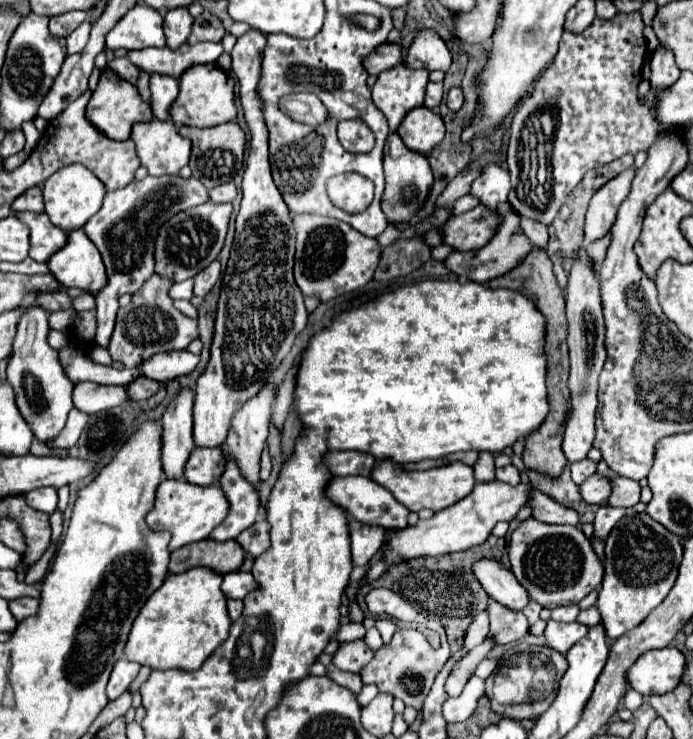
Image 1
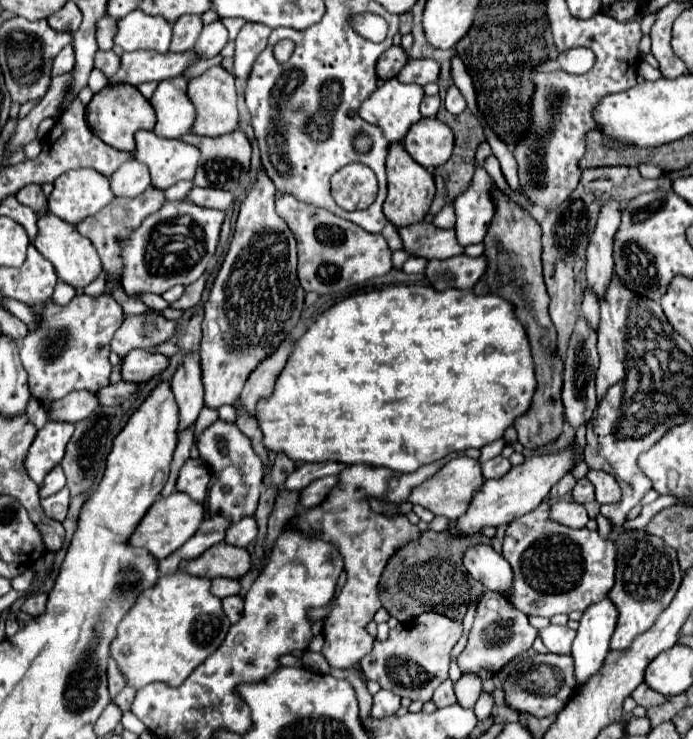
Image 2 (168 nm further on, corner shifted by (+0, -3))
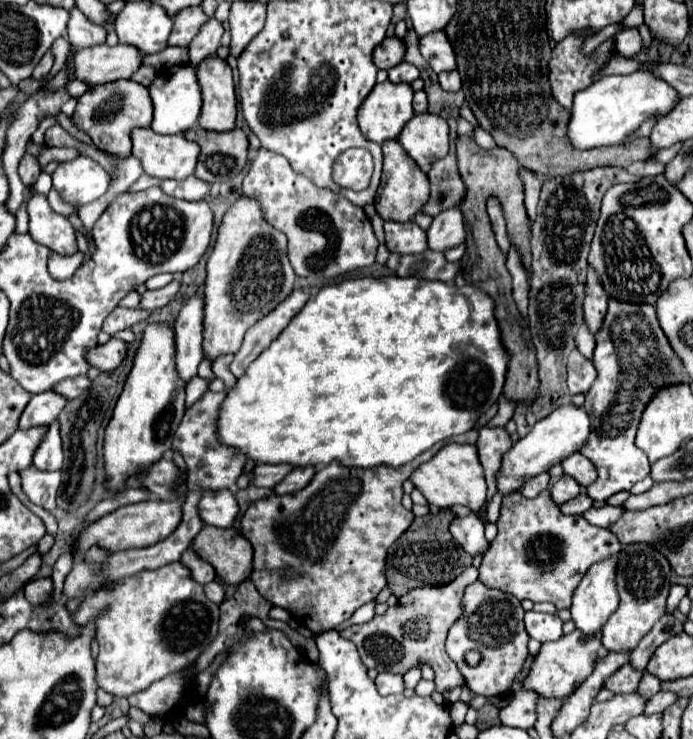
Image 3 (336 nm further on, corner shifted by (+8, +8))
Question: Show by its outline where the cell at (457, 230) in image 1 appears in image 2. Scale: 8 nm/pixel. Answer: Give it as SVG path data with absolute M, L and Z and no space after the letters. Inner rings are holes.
M417 223L399 229L403 249L411 257L425 257L425 259L449 259L463 253L463 247L457 243L453 229L443 231L437 229L433 223Z

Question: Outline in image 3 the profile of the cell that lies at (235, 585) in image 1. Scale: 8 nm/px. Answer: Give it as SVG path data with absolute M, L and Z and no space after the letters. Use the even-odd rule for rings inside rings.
M191 548L183 552L181 562L191 570L193 580L197 580L199 584L207 584L207 582L211 582L211 580L215 580L215 578L217 578L215 568L213 568L213 566L209 566L205 560L197 558L197 554L195 554Z

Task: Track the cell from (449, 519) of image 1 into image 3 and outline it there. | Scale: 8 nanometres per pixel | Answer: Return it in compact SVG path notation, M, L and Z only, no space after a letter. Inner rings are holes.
M571 404L559 406L547 418L537 422L525 438L521 438L517 444L509 448L509 452L501 460L501 472L497 472L497 492L501 492L503 496L519 492L521 484L529 480L529 476L547 472L551 466L561 464L561 460L579 452L589 432L591 432L591 422L585 408L577 408Z

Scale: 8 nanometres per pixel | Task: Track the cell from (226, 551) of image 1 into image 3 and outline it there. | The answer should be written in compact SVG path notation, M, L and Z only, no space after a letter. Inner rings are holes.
M205 526L191 548L197 556L207 560L227 584L243 582L253 570L253 548L235 528Z

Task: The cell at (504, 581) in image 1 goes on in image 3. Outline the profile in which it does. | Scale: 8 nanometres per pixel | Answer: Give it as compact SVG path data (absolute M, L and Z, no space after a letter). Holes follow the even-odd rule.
M469 514L465 518L455 518L449 530L453 538L461 544L461 548L465 548L465 552L471 552L471 556L487 552L489 542L483 536L483 522L475 514Z

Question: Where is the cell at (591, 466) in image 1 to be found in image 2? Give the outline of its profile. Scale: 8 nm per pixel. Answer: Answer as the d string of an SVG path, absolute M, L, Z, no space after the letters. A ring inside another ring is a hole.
M569 473L569 475L565 475L565 479L561 479L553 489L551 489L551 493L549 493L549 497L561 497L561 495L565 495L565 493L569 493L571 489L573 489L573 485L575 485L575 479L573 479L573 475Z

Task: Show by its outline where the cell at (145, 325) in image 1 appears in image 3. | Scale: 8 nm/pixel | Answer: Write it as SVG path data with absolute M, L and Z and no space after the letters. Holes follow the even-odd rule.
M115 308L107 318L105 318L105 324L103 324L103 332L107 332L107 334L117 334L117 332L121 332L121 330L127 330L127 328L131 328L133 324L137 324L137 322L141 322L141 320L147 320L149 318L149 314L151 312L145 312L145 310L141 310L141 308L137 308L137 310L131 310L131 308Z

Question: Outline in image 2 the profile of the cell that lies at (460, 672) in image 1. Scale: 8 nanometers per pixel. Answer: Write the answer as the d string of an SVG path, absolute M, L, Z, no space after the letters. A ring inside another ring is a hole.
M463 675L459 683L455 683L455 695L463 709L473 709L481 693L481 679L477 675Z

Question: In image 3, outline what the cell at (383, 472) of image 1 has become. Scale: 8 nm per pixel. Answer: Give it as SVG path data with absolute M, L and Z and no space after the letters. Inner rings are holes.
M445 444L429 462L423 462L409 478L415 488L423 492L429 504L435 504L439 508L449 508L455 504L467 506L473 512L477 512L485 498L487 498L487 484L483 476L483 468L477 458L475 446L461 446L461 444Z

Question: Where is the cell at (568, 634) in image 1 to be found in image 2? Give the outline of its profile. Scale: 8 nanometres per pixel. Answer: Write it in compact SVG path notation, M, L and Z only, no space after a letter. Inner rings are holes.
M549 625L549 627L539 631L539 637L541 637L541 641L545 643L545 647L551 653L569 653L571 651L571 643L575 639L575 631L569 629L567 625L565 627Z

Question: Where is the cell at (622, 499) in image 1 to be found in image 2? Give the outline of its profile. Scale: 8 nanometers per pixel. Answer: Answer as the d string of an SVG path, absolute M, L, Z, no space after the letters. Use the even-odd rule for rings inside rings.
M589 469L587 479L593 483L593 487L595 487L595 499L601 505L605 505L605 503L617 503L617 499L621 499L621 489L619 489L619 483L613 479L613 475L609 475L605 471Z

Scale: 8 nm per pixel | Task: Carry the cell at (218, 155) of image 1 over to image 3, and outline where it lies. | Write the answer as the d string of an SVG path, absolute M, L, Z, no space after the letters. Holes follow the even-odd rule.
M197 126L189 132L183 132L183 136L199 144L201 154L195 176L209 184L231 180L247 164L249 144L247 134L241 128L233 128L229 132L209 132Z

